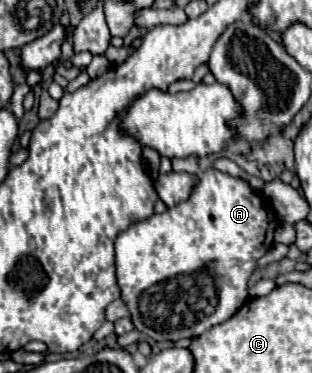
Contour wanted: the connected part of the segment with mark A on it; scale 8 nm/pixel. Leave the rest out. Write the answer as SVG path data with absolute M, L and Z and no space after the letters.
M207 168L205 172L199 174L197 178L197 186L195 190L191 192L191 196L183 202L179 202L177 206L173 208L167 208L163 214L153 214L151 218L143 220L143 222L137 222L137 224L131 224L125 232L121 232L115 240L115 256L117 256L117 282L119 282L119 288L121 288L121 298L127 302L129 306L129 312L131 312L131 318L133 318L133 324L139 332L147 334L149 338L153 340L171 340L171 342L177 342L181 338L191 338L191 336L199 336L203 334L205 330L209 330L211 326L217 326L221 322L225 322L227 318L231 318L245 302L247 302L247 282L249 282L249 276L253 274L255 266L257 266L257 258L261 258L271 246L273 246L273 232L275 228L279 226L279 220L265 208L269 206L267 200L255 192L247 180L243 178L233 178L225 172L219 172L215 168Z

